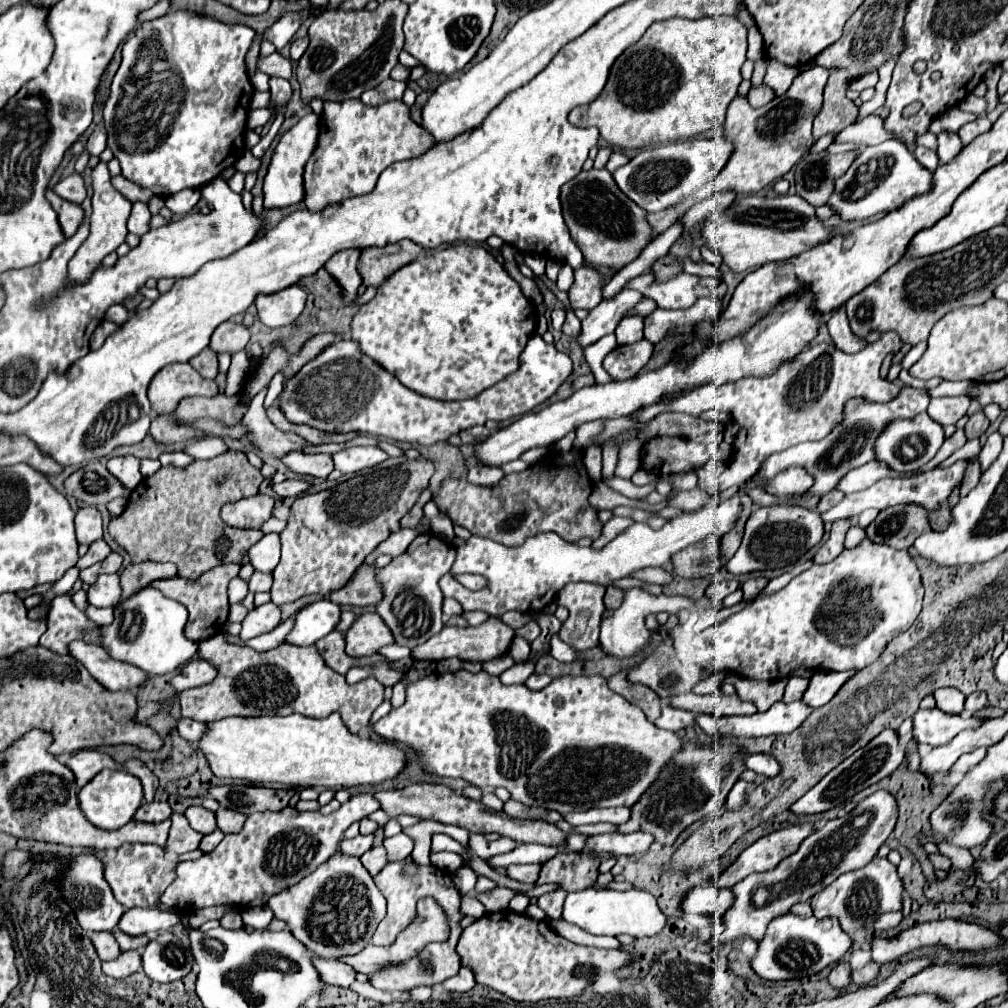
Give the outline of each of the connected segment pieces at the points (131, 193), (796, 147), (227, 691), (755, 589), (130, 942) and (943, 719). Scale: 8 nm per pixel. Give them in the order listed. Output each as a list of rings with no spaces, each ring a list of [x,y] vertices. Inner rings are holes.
[[[123,176],[113,178],[113,186],[115,186],[127,200],[131,200],[131,202],[145,202],[145,204],[149,204],[149,200],[155,196],[155,194],[149,192],[147,188],[141,188],[141,186],[137,186],[137,184],[125,180]]]
[[[815,66],[811,70],[801,72],[793,80],[791,88],[785,94],[777,96],[775,100],[771,100],[763,108],[753,108],[749,104],[747,96],[737,94],[731,100],[729,108],[727,108],[727,120],[723,124],[723,138],[733,142],[733,152],[731,152],[729,162],[717,174],[717,180],[713,180],[713,184],[701,188],[699,192],[689,196],[689,200],[683,200],[681,204],[675,204],[673,208],[649,214],[649,224],[653,226],[653,230],[657,234],[665,232],[693,204],[709,198],[711,194],[717,194],[717,192],[755,194],[761,188],[765,188],[767,184],[771,184],[777,178],[781,178],[785,172],[789,172],[789,168],[795,166],[797,160],[801,156],[805,156],[805,152],[815,142],[813,136],[811,136],[811,124],[813,124],[813,118],[817,116],[821,100],[823,100],[821,98],[823,96],[823,86],[827,84],[829,72],[833,72],[833,70],[837,70],[837,68]]]
[[[219,632],[217,636],[199,642],[199,648],[207,648],[207,656],[219,666],[219,674],[211,684],[183,690],[179,694],[183,718],[213,722],[227,716],[261,716],[265,710],[273,716],[289,716],[299,712],[311,718],[327,718],[337,710],[341,712],[347,728],[357,734],[369,724],[371,714],[385,698],[385,686],[373,678],[347,684],[343,674],[337,674],[325,664],[315,646],[295,646],[285,642],[269,652],[255,652],[245,644],[229,644]],[[267,696],[273,698],[273,702],[269,708],[263,708],[263,700]]]
[[[749,578],[743,584],[743,598],[755,598],[759,594],[759,590],[765,588],[767,582],[769,582],[767,578]]]
[[[113,928],[113,932],[115,932],[115,938],[117,938],[121,950],[141,950],[151,940],[149,936],[129,936],[129,934],[121,932],[119,928]]]
[[[937,706],[931,710],[919,710],[913,716],[913,738],[919,744],[933,744],[943,746],[951,738],[955,738],[965,728],[979,728],[985,724],[987,718],[977,716],[949,716],[947,712],[941,712]]]

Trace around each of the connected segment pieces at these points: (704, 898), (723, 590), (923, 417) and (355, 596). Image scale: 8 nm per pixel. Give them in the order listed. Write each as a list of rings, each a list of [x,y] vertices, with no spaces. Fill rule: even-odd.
[[[711,884],[705,886],[693,886],[683,894],[681,900],[681,912],[683,914],[705,914],[711,916],[717,912],[723,914],[729,904],[733,904],[733,892],[725,894],[725,890],[719,890]]]
[[[737,580],[723,581],[720,583],[711,582],[705,591],[705,596],[713,600],[715,608],[722,606],[723,599],[731,594],[735,588],[739,588],[740,583]]]
[[[927,412],[915,416],[915,418],[905,418],[905,420],[895,420],[891,422],[885,432],[879,436],[875,450],[877,450],[877,460],[887,462],[895,470],[915,470],[925,466],[941,448],[945,440],[943,426],[937,424],[933,418],[929,418]]]
[[[363,566],[359,568],[357,576],[347,584],[347,588],[339,590],[339,604],[353,604],[353,606],[367,606],[377,604],[383,598],[381,586],[375,582],[375,568]]]

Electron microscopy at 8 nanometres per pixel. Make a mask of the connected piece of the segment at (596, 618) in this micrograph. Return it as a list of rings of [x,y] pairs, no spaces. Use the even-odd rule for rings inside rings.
[[[589,582],[567,584],[557,594],[557,604],[569,608],[569,618],[563,622],[558,634],[577,652],[591,650],[597,646],[599,622],[605,610],[603,606],[605,588]]]

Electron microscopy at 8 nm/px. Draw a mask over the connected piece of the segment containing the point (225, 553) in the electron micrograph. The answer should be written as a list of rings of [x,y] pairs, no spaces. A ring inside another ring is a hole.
[[[227,450],[225,454],[211,458],[211,460],[197,460],[187,468],[173,468],[173,466],[161,468],[157,474],[143,478],[139,482],[139,486],[131,492],[123,514],[111,520],[109,534],[115,538],[115,542],[119,542],[131,554],[133,562],[137,562],[137,564],[145,562],[145,560],[175,562],[179,568],[179,576],[183,576],[183,578],[197,578],[203,572],[207,572],[219,564],[225,564],[225,562],[249,564],[247,552],[255,542],[259,542],[263,538],[263,532],[243,532],[239,528],[231,528],[221,520],[219,512],[229,502],[237,502],[241,498],[255,496],[259,492],[261,482],[263,482],[263,476],[261,476],[259,468],[251,466],[247,456],[237,450]],[[225,472],[229,474],[229,478],[223,484],[219,484],[217,478],[221,478]]]

